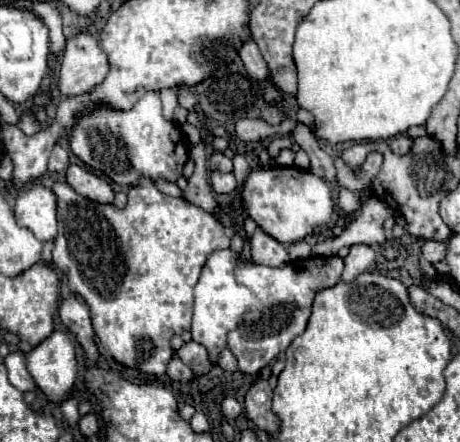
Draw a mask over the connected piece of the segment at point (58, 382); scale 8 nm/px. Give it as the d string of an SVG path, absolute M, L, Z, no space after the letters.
M53 332L31 352L25 354L27 368L37 388L49 402L65 400L77 378L75 348L65 332Z

